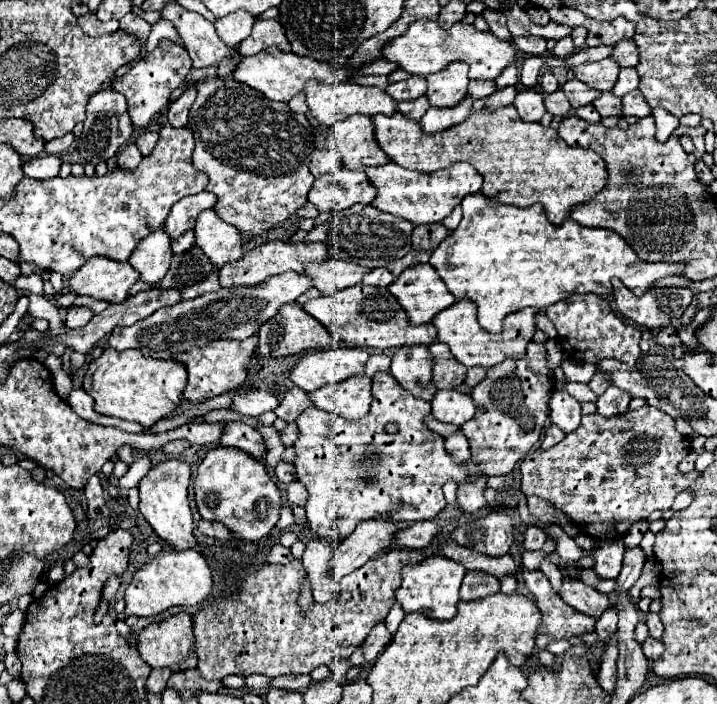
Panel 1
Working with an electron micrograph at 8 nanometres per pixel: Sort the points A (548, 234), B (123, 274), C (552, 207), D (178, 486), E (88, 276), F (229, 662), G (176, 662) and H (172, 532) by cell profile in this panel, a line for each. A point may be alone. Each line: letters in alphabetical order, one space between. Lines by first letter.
A
B E
C
D H
F
G

